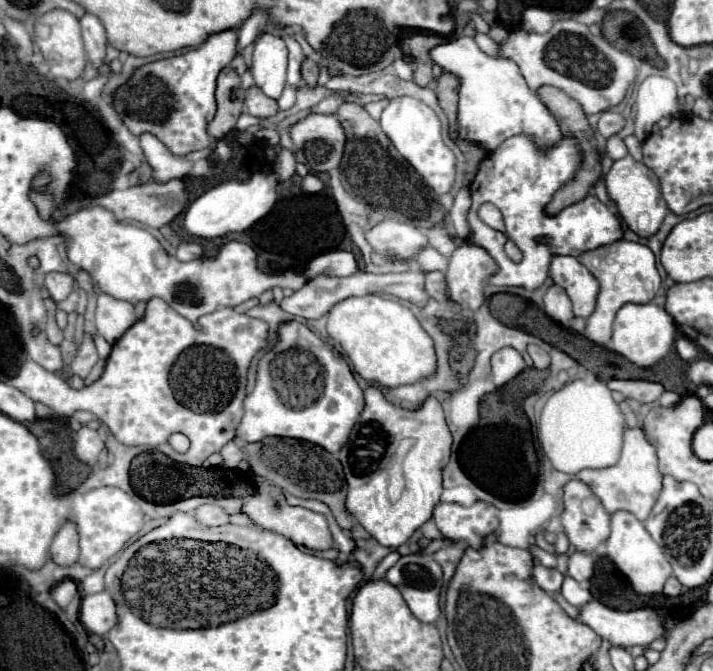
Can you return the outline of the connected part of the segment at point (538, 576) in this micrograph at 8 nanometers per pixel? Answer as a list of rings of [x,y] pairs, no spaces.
[[[536,561],[536,567],[534,567],[534,579],[536,579],[536,583],[538,583],[546,593],[552,593],[552,595],[558,593],[566,575],[570,575],[570,573],[566,571],[566,573],[562,575],[562,573],[556,571],[556,569],[544,569],[544,567]]]

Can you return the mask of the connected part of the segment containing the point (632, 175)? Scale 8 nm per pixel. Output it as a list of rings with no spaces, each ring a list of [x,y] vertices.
[[[630,155],[614,161],[612,169],[606,175],[606,189],[608,189],[608,195],[616,201],[620,217],[628,223],[632,231],[636,231],[640,237],[650,237],[658,231],[660,223],[668,213],[668,205],[662,199],[660,183],[656,175],[644,163],[634,161]]]

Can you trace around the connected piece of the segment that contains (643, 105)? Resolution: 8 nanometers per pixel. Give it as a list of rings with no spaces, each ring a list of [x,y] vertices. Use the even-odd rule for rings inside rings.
[[[648,77],[638,87],[636,95],[636,139],[644,141],[652,127],[664,117],[678,115],[678,95],[676,85],[666,77]]]

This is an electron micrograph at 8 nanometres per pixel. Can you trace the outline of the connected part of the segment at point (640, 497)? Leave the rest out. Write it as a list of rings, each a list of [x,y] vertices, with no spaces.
[[[624,427],[624,447],[616,465],[604,469],[584,469],[576,477],[592,489],[592,493],[602,501],[608,515],[614,515],[616,511],[628,511],[640,521],[650,515],[662,491],[662,473],[658,471],[656,447],[646,439],[640,427]]]

